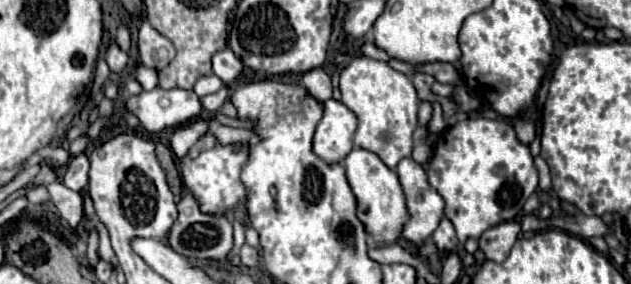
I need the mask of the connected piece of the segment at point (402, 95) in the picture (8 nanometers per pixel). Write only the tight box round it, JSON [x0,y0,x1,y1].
[340,53,418,169]

